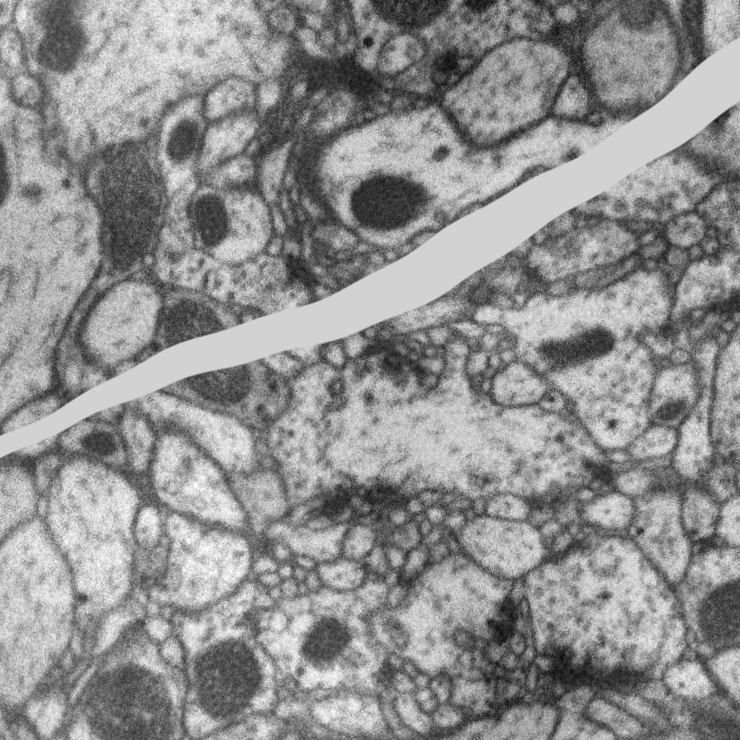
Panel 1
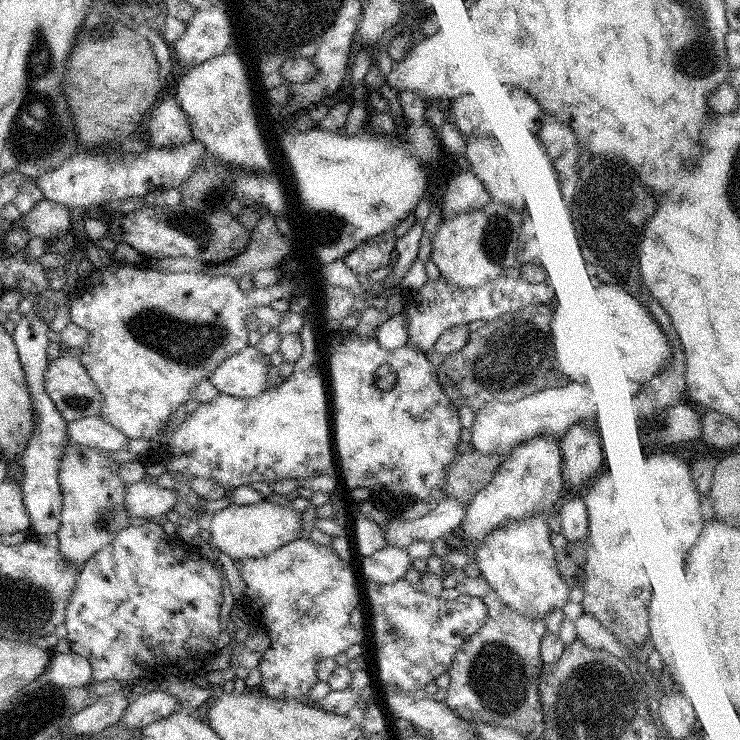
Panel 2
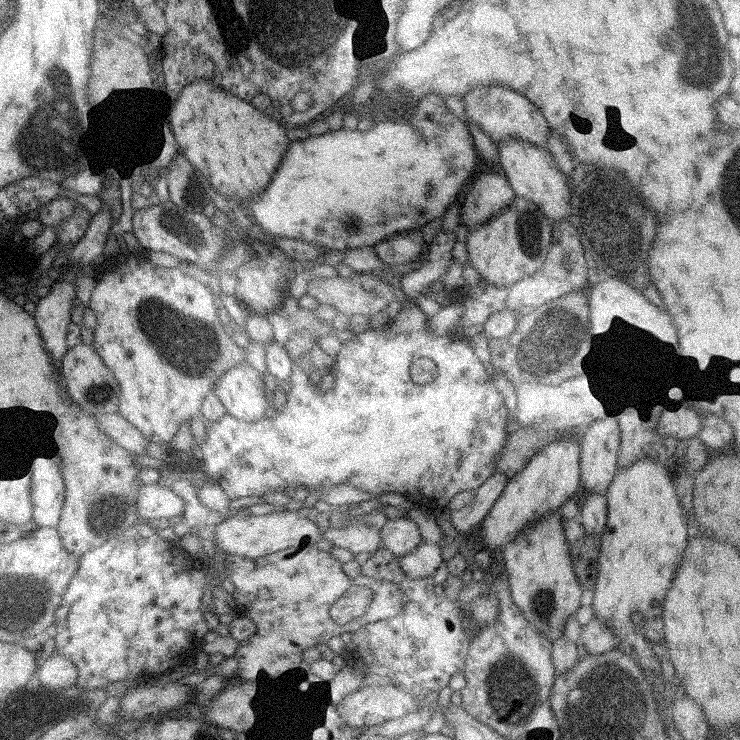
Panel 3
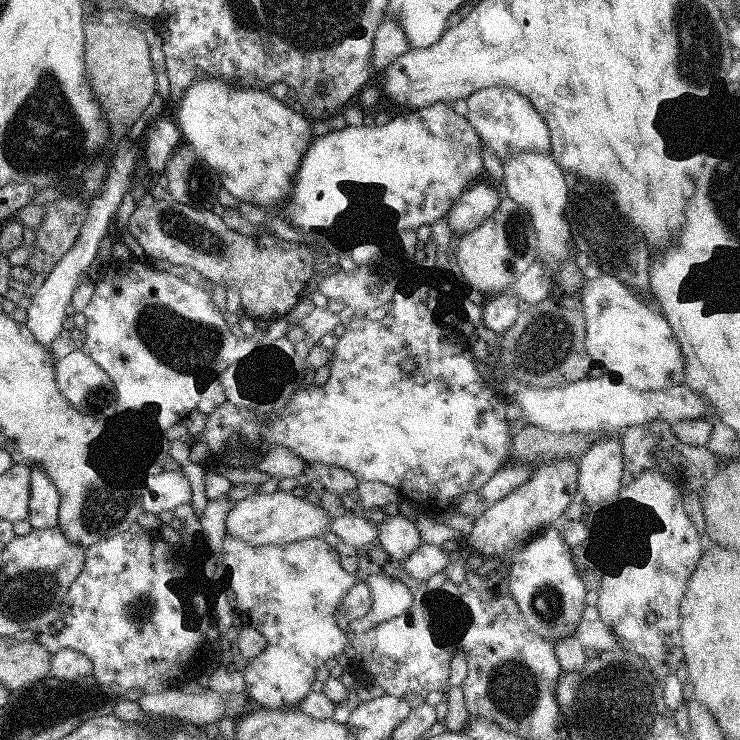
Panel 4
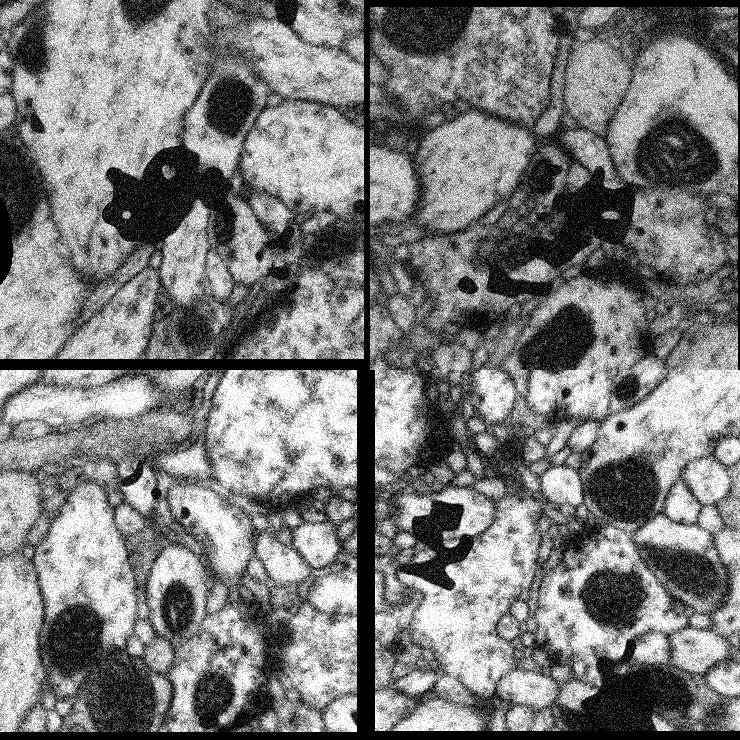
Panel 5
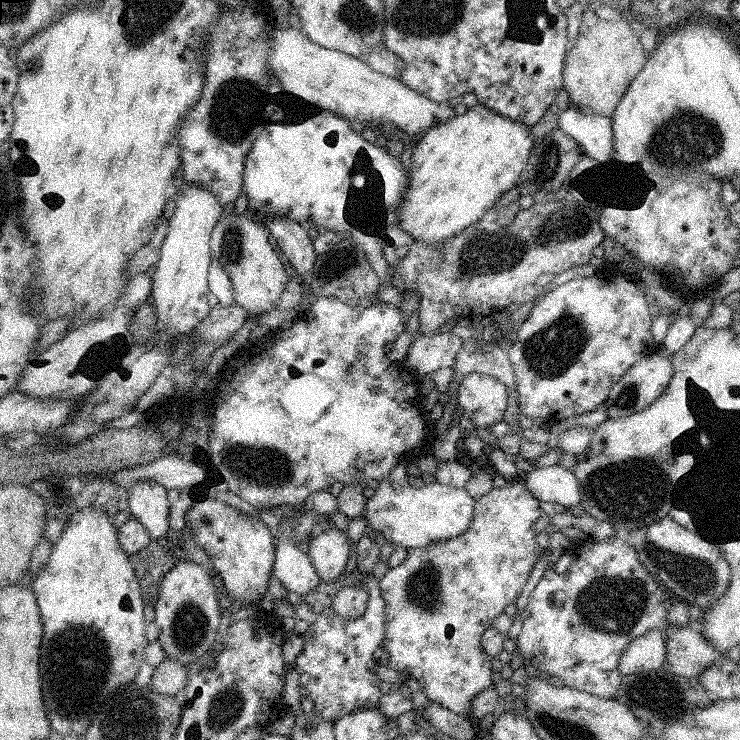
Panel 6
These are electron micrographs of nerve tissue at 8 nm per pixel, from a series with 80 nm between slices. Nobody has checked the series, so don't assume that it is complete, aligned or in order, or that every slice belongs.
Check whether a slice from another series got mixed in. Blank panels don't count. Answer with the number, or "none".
none

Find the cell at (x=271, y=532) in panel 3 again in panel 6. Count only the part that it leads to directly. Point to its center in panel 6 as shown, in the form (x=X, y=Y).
(x=412, y=518)

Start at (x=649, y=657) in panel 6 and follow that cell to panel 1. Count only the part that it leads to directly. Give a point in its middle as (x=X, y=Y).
(x=687, y=679)

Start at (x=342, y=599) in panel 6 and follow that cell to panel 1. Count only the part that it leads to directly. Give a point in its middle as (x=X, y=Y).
(x=459, y=593)

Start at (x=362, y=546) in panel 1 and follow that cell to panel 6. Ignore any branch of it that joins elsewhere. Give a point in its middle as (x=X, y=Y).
(x=331, y=550)

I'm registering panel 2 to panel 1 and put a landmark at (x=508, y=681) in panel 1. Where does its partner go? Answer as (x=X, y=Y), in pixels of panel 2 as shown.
(x=250, y=662)

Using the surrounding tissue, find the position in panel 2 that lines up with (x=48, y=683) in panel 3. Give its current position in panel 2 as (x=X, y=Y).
(x=65, y=677)

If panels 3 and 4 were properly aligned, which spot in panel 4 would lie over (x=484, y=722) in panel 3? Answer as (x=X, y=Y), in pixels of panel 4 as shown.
(x=486, y=714)

